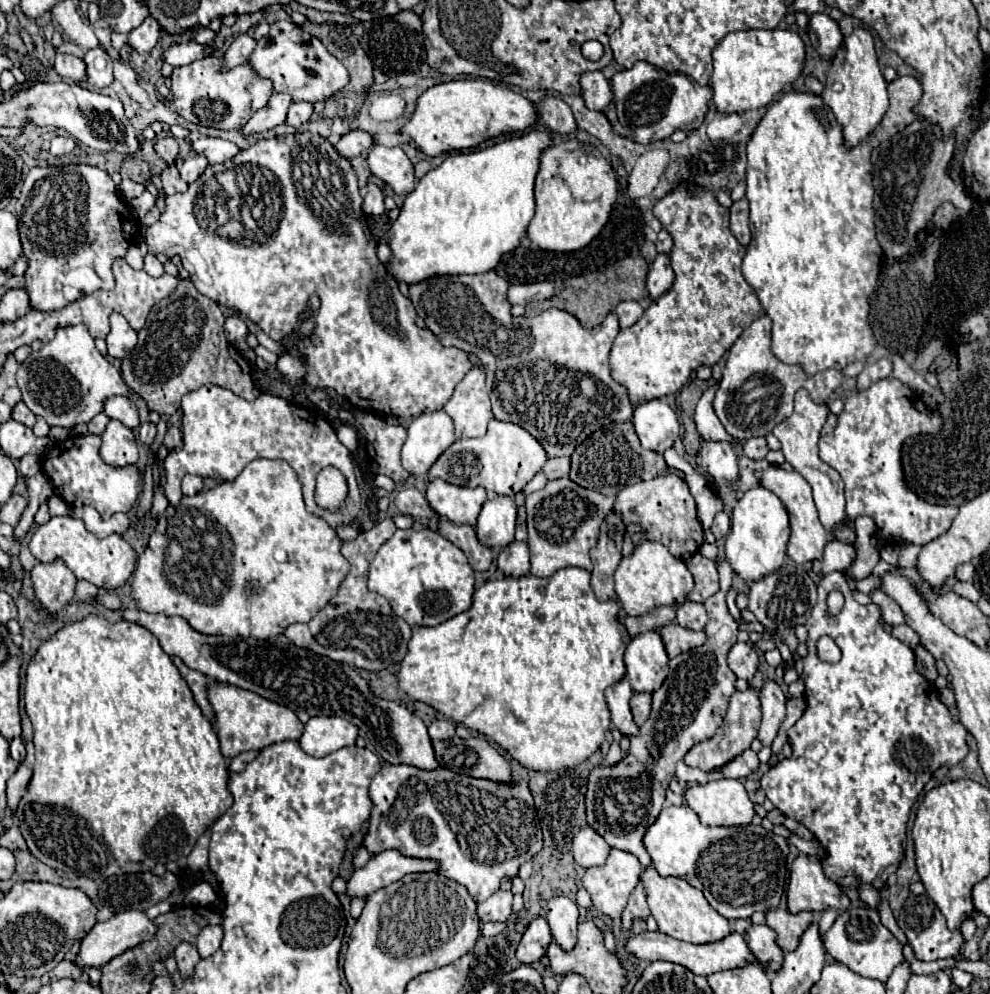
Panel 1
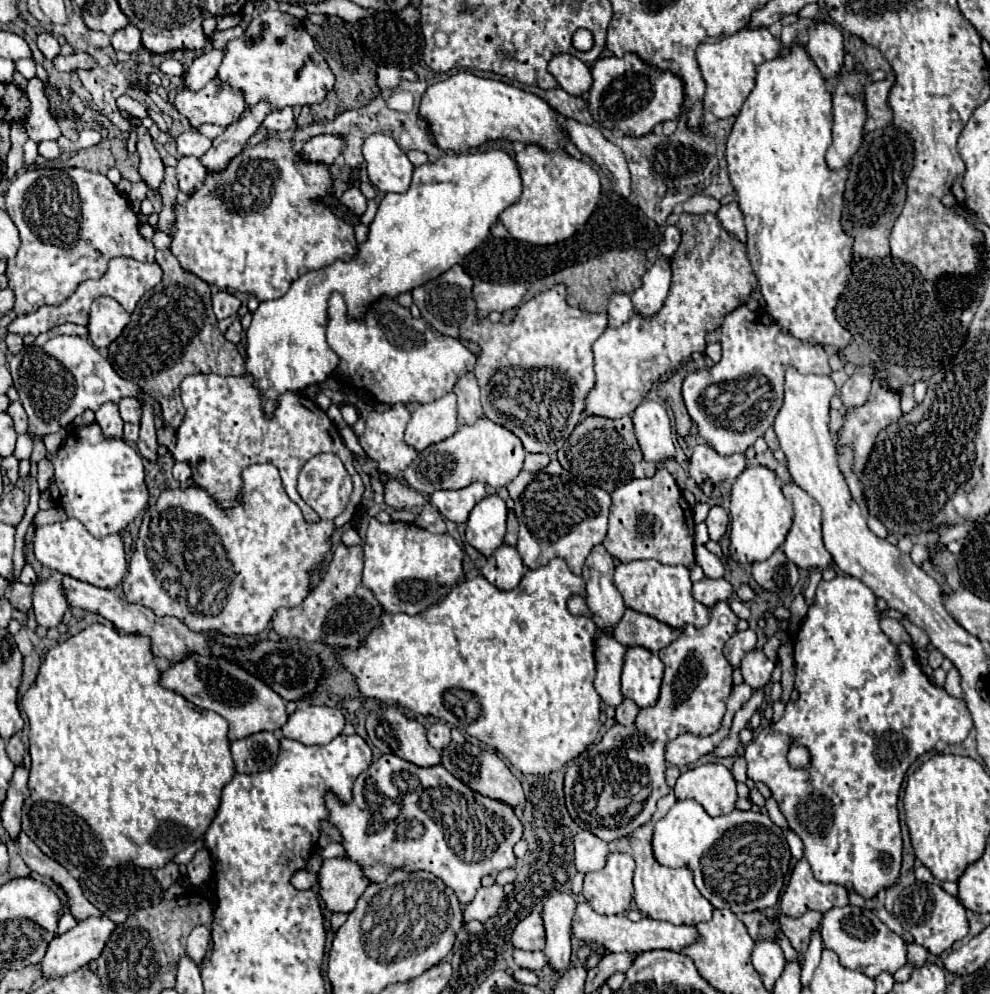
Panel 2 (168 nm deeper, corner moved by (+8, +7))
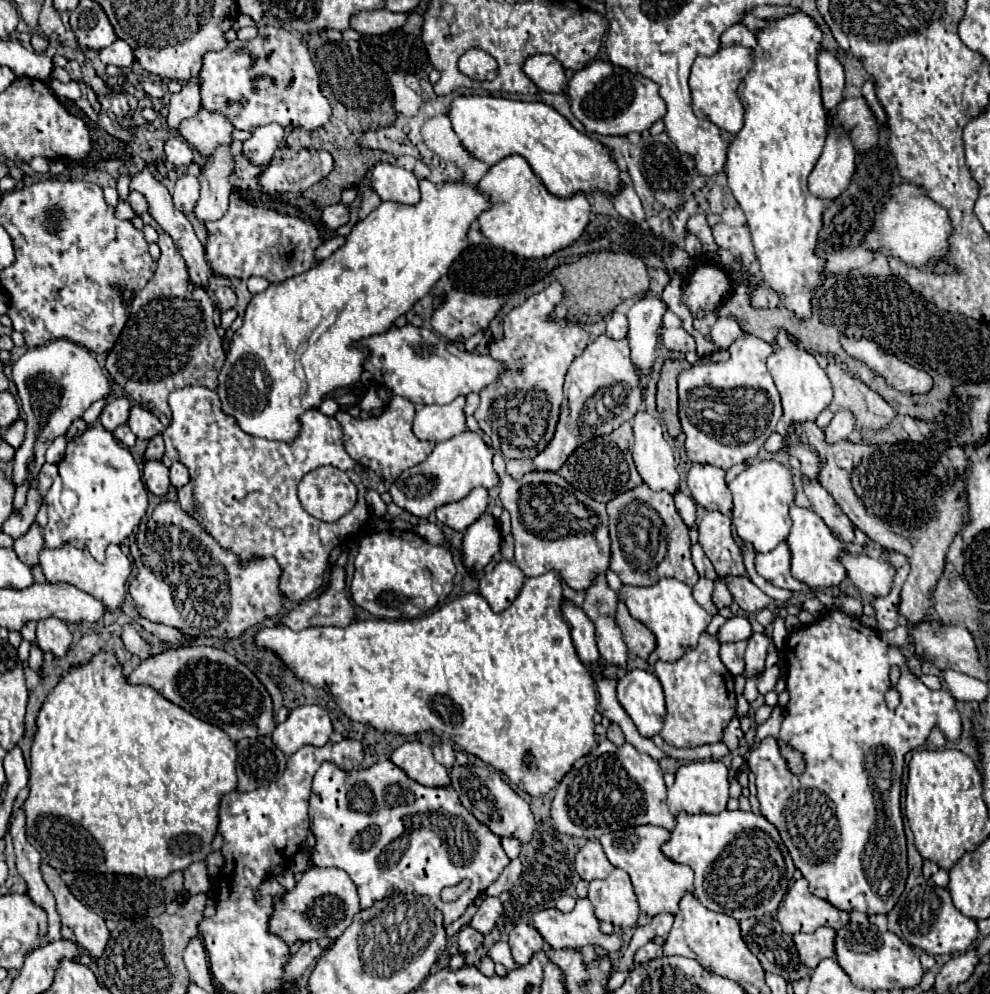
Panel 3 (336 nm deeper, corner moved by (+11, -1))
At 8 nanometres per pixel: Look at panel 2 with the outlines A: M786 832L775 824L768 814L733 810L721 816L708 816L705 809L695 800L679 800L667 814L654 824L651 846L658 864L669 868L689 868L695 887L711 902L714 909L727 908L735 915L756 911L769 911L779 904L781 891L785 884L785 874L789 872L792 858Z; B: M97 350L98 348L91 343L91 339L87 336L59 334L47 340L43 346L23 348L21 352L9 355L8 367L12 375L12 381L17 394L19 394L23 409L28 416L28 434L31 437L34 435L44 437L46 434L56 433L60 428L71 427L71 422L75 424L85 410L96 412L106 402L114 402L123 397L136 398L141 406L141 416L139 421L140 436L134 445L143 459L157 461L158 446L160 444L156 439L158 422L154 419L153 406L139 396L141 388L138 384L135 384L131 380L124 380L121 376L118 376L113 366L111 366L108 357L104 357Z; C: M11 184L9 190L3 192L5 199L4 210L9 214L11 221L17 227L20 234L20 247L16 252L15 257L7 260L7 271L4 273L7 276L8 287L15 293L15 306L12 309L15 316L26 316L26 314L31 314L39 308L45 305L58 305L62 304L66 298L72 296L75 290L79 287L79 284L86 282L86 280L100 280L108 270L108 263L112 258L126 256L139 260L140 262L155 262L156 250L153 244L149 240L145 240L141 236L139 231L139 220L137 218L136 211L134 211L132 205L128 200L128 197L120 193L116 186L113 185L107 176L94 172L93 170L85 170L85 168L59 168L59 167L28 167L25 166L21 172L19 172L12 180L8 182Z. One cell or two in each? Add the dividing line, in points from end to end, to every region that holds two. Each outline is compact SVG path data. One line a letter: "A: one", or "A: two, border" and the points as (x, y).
A: one
B: one
C: one

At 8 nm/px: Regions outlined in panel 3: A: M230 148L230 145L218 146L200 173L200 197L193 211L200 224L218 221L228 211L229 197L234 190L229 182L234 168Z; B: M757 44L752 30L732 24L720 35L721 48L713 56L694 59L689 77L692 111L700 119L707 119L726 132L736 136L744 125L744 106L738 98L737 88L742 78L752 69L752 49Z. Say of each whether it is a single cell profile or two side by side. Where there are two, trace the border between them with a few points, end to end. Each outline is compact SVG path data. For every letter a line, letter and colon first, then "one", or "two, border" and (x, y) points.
A: one
B: two, border (721, 48), (732, 44), (739, 44), (751, 49)

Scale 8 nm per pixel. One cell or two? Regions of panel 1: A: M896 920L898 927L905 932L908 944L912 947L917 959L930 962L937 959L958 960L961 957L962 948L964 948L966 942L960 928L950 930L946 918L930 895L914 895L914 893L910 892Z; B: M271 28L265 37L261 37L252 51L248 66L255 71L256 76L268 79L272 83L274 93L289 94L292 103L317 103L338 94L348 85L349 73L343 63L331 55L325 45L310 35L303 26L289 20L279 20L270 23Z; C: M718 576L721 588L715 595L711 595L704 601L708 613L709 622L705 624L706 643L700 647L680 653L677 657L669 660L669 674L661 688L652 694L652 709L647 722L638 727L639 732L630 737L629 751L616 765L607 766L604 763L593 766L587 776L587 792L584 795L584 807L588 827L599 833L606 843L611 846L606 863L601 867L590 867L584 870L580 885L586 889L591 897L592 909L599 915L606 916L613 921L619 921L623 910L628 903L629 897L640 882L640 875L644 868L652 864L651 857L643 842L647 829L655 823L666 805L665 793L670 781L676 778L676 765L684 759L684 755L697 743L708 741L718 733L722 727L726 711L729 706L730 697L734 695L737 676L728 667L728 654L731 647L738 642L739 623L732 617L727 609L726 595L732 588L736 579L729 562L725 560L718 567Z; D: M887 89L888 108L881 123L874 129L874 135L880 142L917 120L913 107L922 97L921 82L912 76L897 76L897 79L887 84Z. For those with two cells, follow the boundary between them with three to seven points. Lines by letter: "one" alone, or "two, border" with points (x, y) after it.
A: one
B: one
C: two, border (611, 848), (619, 848), (630, 852), (644, 867)
D: one

